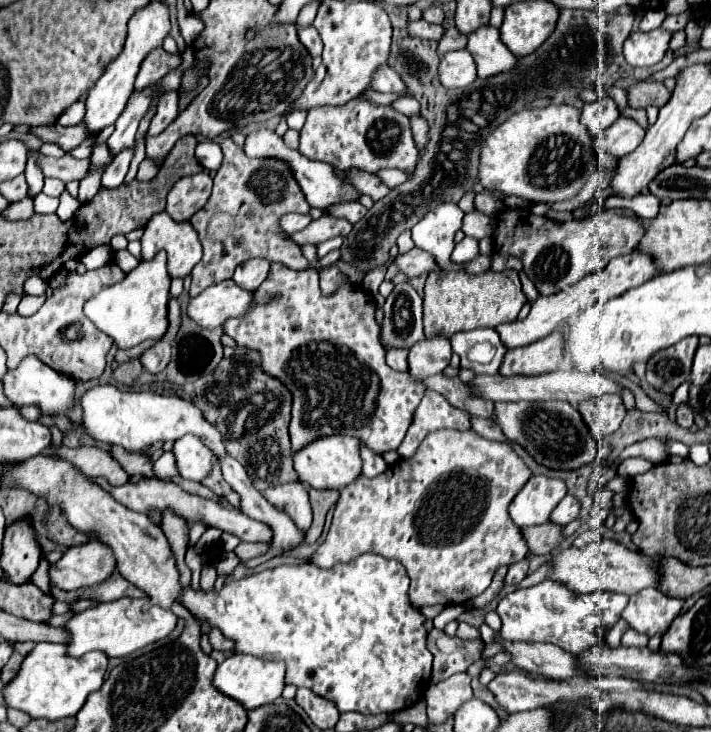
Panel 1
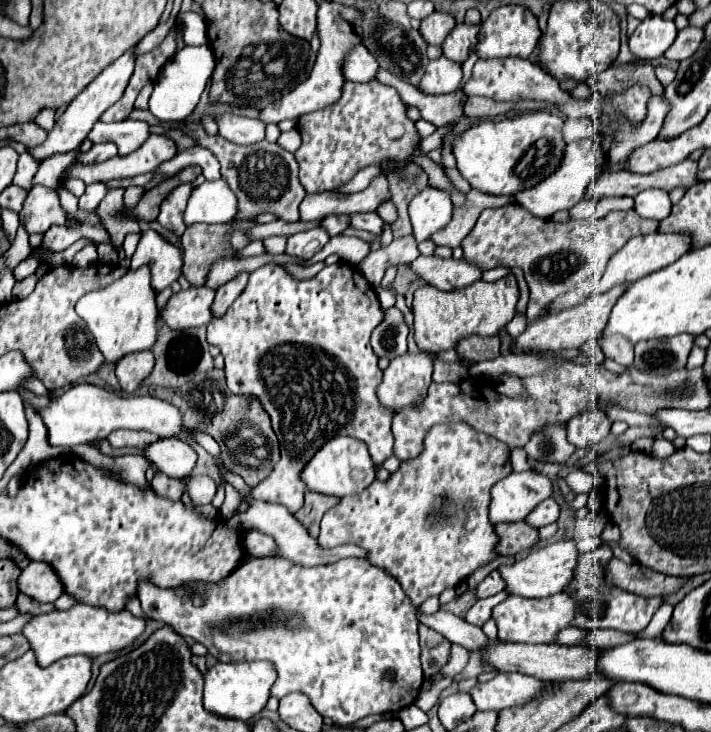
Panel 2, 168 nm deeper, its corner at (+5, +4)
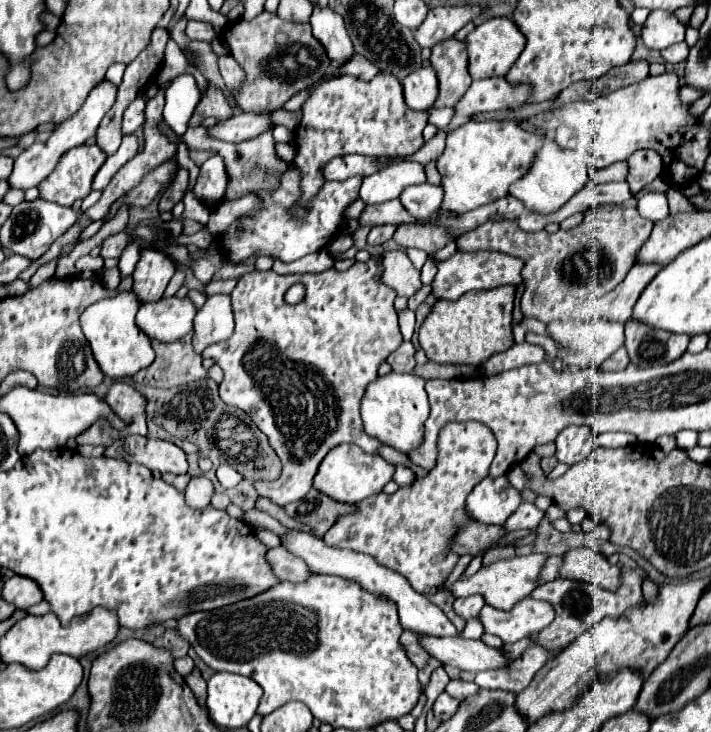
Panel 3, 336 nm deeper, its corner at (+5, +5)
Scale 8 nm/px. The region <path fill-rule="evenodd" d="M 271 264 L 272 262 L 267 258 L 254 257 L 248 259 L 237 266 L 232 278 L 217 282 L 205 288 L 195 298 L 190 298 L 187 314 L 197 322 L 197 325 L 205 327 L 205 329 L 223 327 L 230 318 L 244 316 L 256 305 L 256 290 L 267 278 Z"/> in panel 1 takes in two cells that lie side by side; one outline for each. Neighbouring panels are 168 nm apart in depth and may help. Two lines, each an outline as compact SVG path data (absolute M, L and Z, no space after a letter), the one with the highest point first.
M250 258L237 266L232 279L246 290L256 291L267 278L271 264L267 258Z
M229 278L205 288L188 302L190 318L205 329L214 329L251 311L256 305L256 291L246 290Z

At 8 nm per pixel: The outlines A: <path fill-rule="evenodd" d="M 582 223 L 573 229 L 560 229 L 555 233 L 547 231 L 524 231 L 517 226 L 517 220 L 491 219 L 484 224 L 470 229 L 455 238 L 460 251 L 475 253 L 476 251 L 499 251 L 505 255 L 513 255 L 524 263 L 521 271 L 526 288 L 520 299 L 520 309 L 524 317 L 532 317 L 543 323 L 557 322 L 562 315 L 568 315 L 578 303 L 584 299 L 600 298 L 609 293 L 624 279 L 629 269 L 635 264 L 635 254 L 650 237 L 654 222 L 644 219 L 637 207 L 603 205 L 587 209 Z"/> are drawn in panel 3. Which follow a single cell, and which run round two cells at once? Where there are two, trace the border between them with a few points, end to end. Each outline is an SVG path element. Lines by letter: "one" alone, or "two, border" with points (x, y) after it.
A: one

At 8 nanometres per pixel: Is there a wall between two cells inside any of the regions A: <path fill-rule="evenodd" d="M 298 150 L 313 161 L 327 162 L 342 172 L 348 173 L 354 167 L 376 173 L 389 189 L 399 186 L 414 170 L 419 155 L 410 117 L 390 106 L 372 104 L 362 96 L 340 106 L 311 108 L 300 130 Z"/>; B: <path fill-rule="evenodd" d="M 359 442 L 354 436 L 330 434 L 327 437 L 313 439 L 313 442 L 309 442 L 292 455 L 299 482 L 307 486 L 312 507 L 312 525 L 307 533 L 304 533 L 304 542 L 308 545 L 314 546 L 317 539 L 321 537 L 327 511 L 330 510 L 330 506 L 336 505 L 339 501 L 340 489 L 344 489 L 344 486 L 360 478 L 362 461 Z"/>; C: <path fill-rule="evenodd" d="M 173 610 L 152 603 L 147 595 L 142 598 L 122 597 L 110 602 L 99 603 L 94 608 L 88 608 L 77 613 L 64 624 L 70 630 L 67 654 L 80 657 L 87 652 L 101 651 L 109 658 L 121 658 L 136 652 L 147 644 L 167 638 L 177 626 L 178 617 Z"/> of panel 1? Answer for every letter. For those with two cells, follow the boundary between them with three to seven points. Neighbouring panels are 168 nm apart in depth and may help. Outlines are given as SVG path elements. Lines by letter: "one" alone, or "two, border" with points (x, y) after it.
A: two, border (376, 173), (383, 168), (393, 167), (402, 169), (407, 173)
B: two, border (307, 487), (323, 488), (339, 489)
C: one

